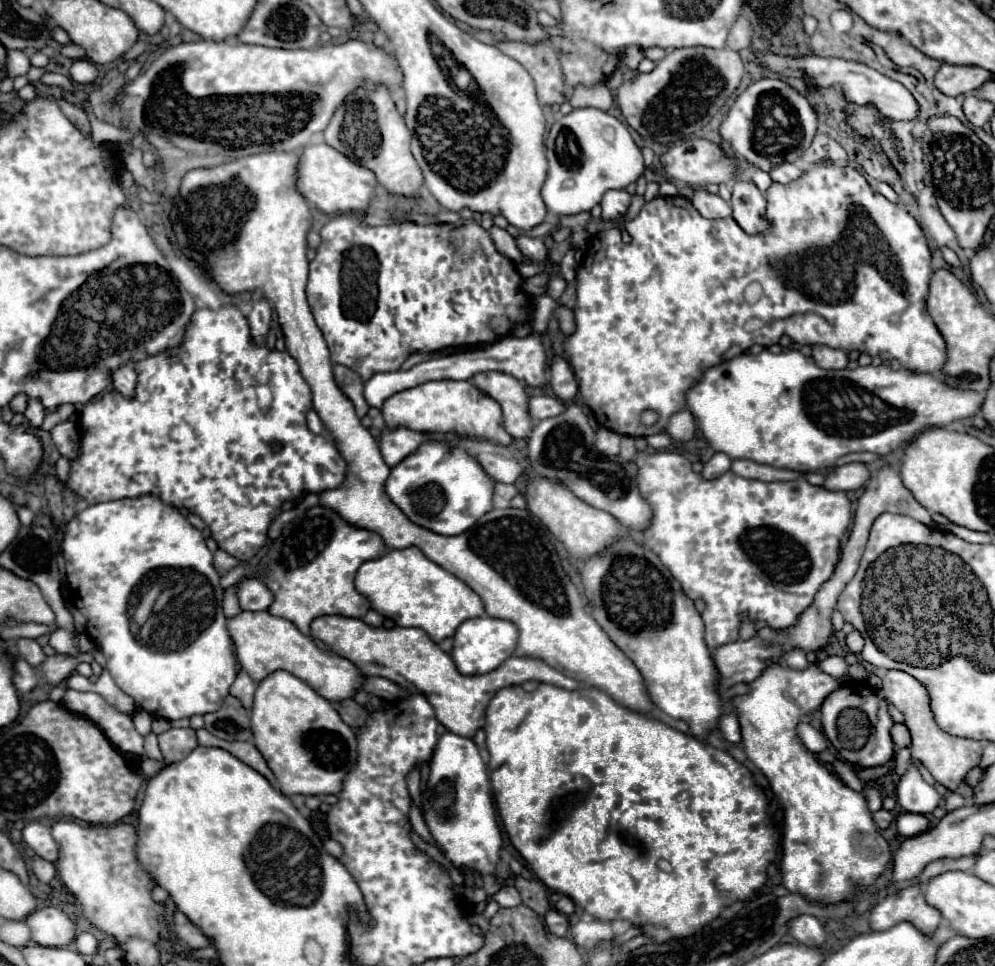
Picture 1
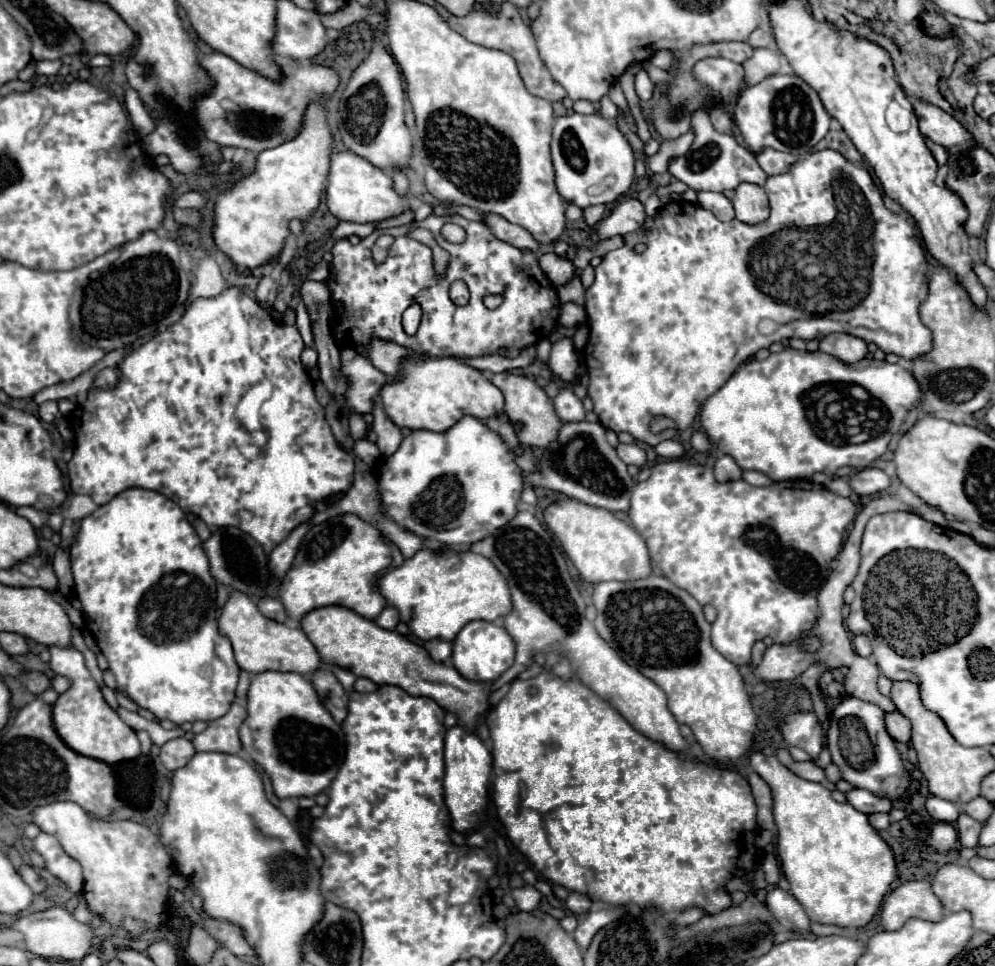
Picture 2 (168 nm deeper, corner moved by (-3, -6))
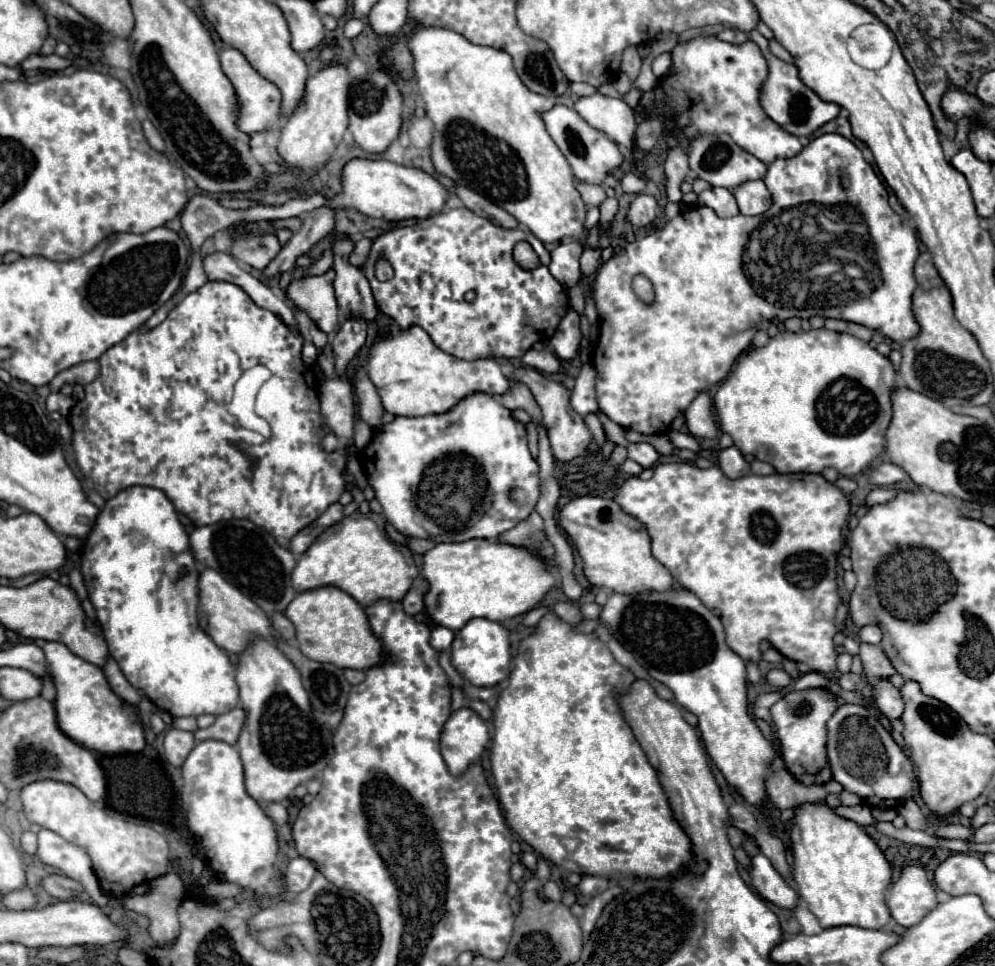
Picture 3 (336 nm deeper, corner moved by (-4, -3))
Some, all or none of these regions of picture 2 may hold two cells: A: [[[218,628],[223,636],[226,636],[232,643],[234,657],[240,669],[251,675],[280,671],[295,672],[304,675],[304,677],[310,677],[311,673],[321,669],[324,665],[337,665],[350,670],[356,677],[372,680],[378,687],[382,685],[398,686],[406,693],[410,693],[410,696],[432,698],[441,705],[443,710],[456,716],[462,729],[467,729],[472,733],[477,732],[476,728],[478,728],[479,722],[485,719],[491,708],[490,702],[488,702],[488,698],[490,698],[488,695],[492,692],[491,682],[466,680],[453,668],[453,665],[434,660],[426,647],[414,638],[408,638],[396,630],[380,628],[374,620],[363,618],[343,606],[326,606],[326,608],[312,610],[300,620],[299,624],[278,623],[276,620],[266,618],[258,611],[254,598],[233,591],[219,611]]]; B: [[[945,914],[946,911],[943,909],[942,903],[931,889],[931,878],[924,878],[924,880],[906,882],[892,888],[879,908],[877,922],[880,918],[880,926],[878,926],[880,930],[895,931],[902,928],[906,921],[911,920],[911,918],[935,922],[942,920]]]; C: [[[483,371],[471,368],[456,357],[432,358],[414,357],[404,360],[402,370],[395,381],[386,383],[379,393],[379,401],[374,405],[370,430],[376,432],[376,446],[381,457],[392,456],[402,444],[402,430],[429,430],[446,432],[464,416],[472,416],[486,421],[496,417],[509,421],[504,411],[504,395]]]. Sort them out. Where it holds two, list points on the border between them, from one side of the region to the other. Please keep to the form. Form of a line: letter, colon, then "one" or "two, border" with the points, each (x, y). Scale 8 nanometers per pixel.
A: two, border (298, 624), (312, 644), (324, 664)
B: one
C: two, border (380, 400), (384, 413), (400, 429)

